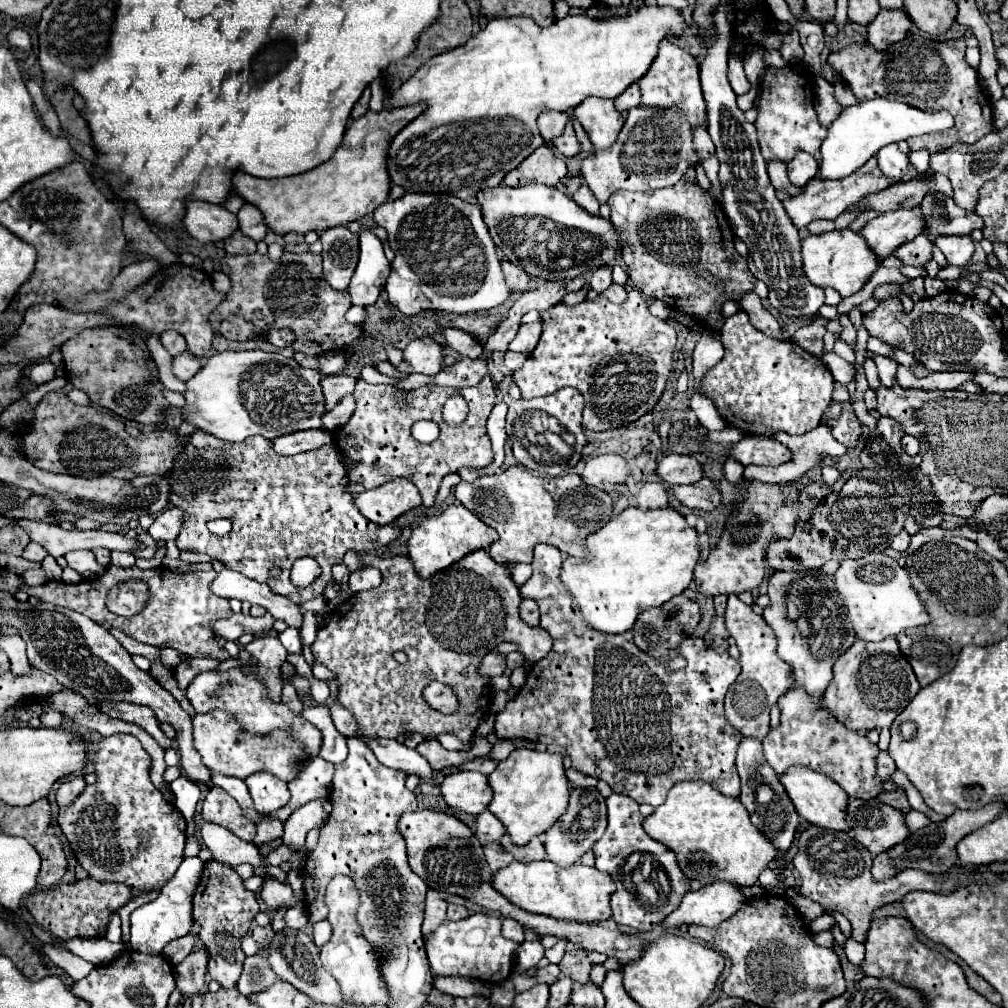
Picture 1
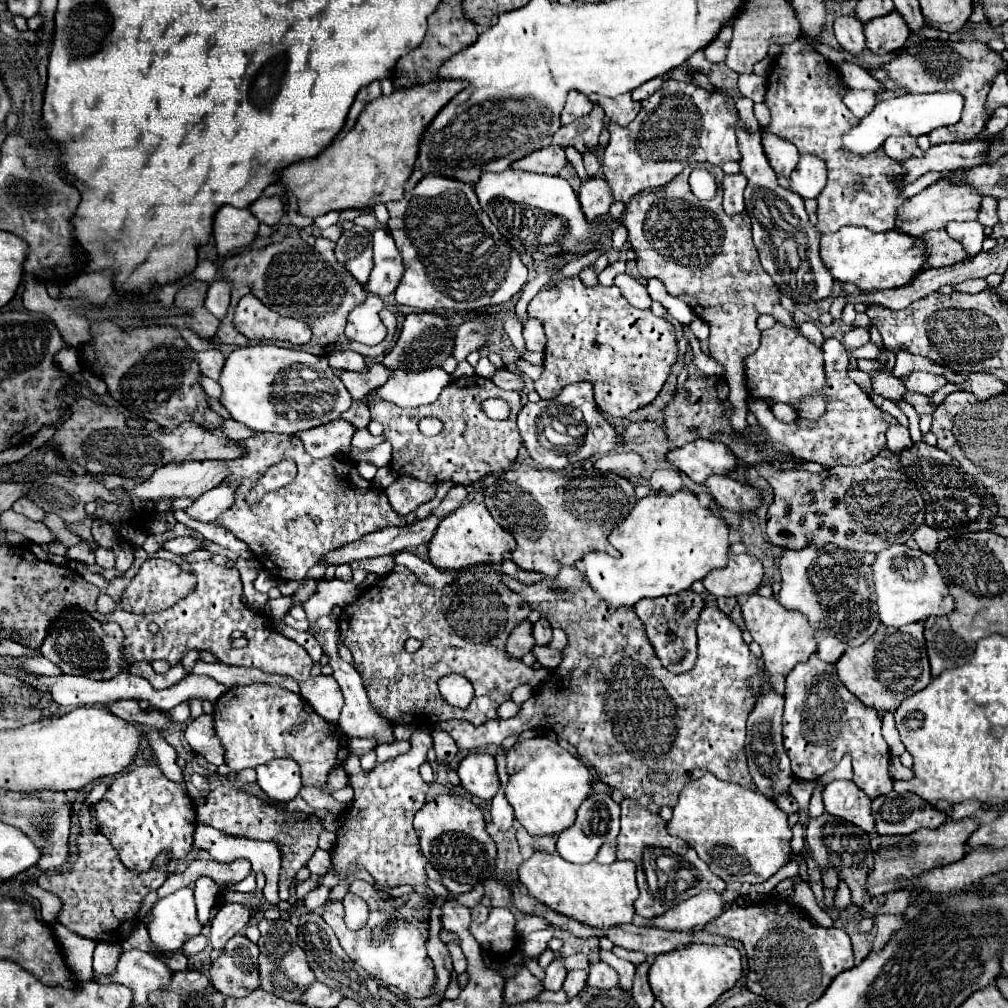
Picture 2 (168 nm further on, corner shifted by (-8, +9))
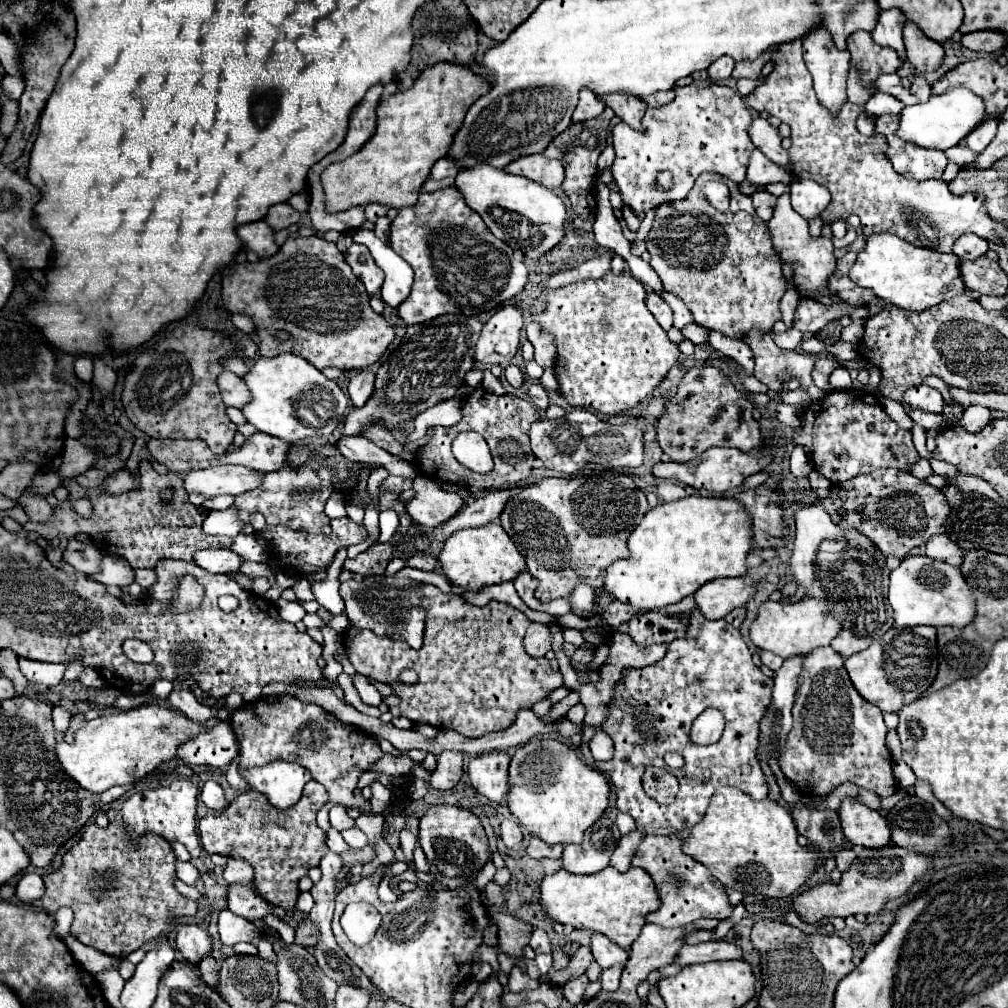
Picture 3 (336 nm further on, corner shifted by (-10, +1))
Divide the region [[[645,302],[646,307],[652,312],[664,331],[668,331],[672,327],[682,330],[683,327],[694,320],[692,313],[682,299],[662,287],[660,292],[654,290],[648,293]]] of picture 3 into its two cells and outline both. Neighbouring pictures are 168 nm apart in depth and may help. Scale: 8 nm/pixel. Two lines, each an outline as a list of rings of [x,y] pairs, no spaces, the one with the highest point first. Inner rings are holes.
[[[662,287],[660,288],[660,296],[672,309],[672,319],[673,324],[672,326],[682,330],[683,327],[686,327],[688,323],[692,323],[694,320],[694,317],[692,316],[692,313],[688,310],[688,307],[686,307],[685,303],[683,303],[682,299],[677,297],[676,294],[672,294],[672,292],[668,292]]]
[[[655,290],[648,293],[645,302],[646,307],[652,312],[652,315],[654,315],[659,325],[662,326],[662,329],[664,329],[664,331],[672,329],[673,312],[668,303],[662,299],[660,293],[655,292]]]

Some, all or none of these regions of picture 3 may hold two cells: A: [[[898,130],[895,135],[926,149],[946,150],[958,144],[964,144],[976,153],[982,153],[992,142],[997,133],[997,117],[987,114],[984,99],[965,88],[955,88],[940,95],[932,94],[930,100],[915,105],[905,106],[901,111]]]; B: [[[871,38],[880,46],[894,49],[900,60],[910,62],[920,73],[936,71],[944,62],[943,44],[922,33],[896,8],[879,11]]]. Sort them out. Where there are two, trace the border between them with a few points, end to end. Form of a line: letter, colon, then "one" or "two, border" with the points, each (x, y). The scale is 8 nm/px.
A: two, border (990, 117), (974, 128), (964, 138), (963, 143)
B: two, border (906, 19), (902, 30), (902, 40), (908, 61)

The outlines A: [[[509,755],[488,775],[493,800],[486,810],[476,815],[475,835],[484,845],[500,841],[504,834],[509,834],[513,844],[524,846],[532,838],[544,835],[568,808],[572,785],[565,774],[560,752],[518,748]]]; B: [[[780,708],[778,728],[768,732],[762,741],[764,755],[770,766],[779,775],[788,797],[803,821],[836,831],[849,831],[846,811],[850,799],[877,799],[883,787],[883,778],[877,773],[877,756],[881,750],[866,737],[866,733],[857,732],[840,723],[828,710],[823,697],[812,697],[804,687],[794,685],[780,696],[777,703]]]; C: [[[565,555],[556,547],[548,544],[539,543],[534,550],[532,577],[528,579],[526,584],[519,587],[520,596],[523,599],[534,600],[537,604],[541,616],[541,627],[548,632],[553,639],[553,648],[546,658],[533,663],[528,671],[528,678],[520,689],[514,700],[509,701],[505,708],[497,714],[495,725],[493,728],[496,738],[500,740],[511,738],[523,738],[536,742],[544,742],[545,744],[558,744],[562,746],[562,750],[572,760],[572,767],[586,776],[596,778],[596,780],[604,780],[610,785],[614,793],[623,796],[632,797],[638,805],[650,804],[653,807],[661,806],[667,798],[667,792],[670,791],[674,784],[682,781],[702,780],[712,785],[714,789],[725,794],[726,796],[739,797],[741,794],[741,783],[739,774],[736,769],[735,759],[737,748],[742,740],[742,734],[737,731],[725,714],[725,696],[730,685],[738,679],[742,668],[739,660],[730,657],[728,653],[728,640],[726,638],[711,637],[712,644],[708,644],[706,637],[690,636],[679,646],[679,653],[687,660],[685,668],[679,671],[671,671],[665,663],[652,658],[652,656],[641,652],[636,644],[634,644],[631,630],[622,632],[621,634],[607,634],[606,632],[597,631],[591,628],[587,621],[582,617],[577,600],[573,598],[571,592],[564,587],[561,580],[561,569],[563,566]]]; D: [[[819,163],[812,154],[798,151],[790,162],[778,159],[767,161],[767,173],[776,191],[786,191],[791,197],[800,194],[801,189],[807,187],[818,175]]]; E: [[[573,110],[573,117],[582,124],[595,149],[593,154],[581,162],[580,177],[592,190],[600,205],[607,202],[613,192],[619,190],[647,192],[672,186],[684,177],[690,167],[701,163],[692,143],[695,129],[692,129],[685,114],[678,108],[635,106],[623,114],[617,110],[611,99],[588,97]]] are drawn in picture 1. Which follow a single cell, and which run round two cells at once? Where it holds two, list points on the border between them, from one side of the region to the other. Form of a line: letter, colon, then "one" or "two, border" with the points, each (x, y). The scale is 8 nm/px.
A: two, border (487, 809), (501, 822), (507, 833)
B: two, border (779, 775), (792, 766), (804, 766), (831, 777), (851, 798)
C: one
D: two, border (787, 163), (787, 178), (794, 186), (800, 189)
E: two, border (626, 114), (615, 140), (607, 147), (595, 149)

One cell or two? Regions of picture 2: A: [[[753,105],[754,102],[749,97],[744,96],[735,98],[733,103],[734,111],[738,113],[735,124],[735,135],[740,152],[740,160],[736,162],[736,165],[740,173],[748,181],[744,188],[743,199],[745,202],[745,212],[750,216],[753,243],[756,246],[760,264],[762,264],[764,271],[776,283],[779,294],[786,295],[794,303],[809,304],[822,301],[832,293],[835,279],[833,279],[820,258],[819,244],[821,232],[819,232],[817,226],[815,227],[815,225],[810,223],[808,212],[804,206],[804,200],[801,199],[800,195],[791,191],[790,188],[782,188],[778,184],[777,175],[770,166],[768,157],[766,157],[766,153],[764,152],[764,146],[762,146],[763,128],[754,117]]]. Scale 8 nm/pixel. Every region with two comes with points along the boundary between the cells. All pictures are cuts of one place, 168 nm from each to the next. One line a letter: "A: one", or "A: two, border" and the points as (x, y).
A: two, border (738, 117), (752, 130), (758, 130), (761, 133)

